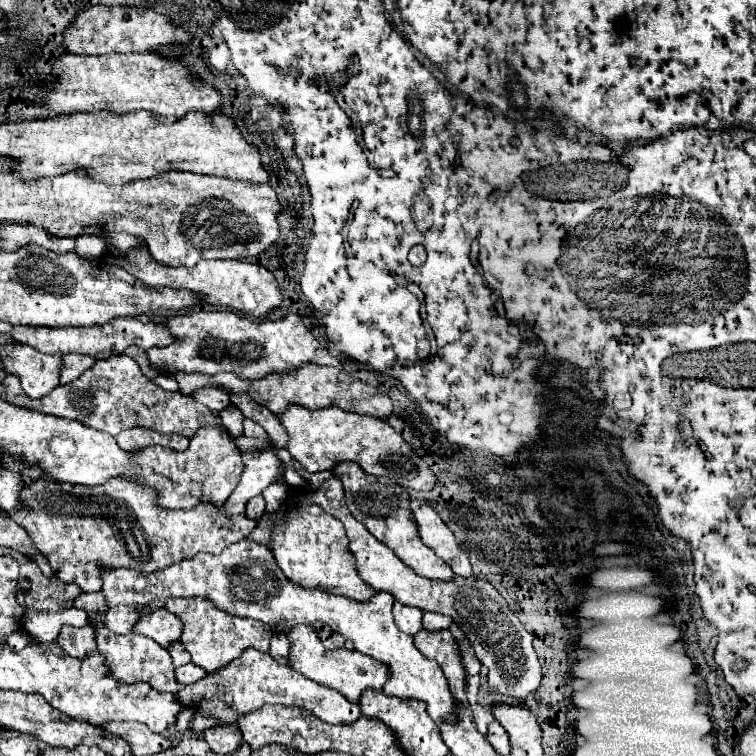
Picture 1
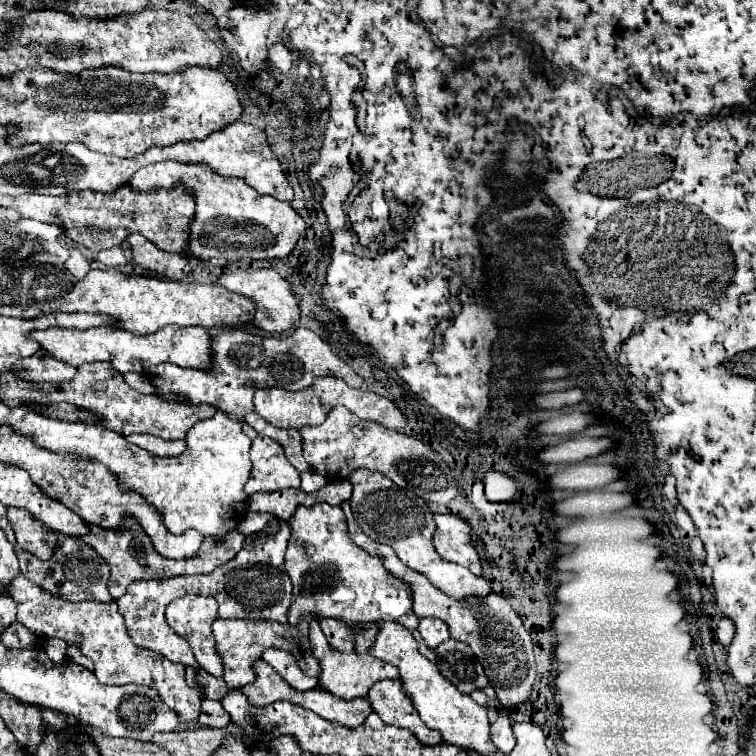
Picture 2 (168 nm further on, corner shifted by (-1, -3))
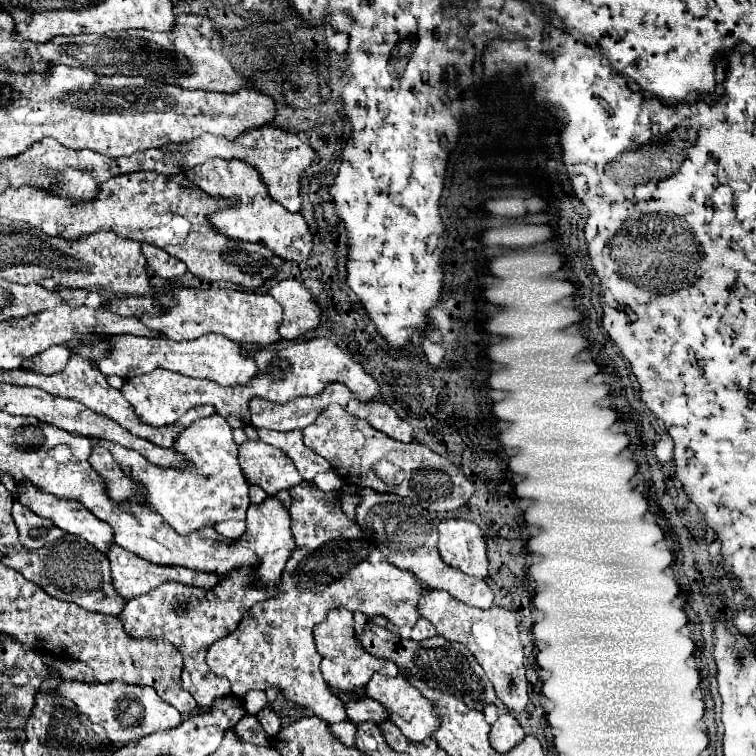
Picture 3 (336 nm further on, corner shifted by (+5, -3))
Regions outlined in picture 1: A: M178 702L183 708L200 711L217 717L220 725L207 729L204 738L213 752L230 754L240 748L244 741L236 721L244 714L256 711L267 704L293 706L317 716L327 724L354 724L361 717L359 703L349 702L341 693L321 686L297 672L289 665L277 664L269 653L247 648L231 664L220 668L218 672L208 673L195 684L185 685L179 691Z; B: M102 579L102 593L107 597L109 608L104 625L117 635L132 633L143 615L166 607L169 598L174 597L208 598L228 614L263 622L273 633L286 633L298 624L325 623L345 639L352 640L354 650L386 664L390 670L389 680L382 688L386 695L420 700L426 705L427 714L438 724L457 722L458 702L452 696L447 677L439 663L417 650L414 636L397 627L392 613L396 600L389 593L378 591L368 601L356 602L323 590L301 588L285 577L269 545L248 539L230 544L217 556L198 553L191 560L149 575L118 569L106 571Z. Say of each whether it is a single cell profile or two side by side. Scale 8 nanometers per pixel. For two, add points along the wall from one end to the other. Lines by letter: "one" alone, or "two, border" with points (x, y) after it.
A: one
B: one

